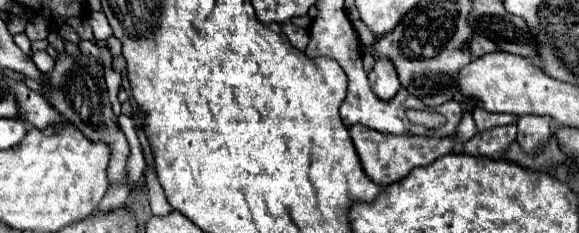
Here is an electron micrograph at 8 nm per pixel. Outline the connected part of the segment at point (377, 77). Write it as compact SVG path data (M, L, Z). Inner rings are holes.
M380 56L376 60L376 64L374 64L372 72L368 74L368 78L370 78L370 86L372 86L374 94L384 98L384 100L390 100L400 88L400 80L396 76L396 68L384 56Z

